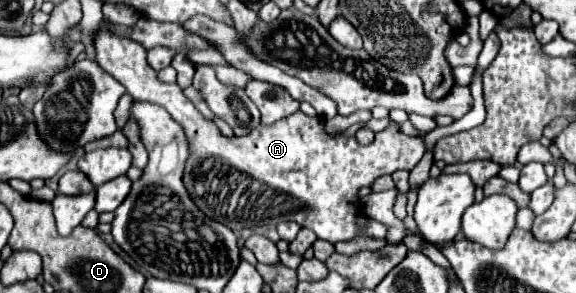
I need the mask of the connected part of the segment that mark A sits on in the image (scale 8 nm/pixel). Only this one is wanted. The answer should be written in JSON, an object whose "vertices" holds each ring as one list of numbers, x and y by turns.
{"vertices":[[108,18,100,22,94,48,96,62,118,78,126,94,134,100,148,100,166,108,184,128,190,142,190,158,186,160,182,182,194,204,208,218,230,226,232,232,294,220,332,244,350,240,358,232,358,190,396,170,412,170,424,154,422,138,402,134,396,122,390,122,386,130,378,132,372,144,360,146,354,136,346,138,324,132,320,118,310,118,302,112,294,112,270,126,260,124,250,134,226,138,214,122,206,120,194,108,178,84,164,84,156,78,156,72,146,62,146,50,138,42,126,36,114,36]]}

